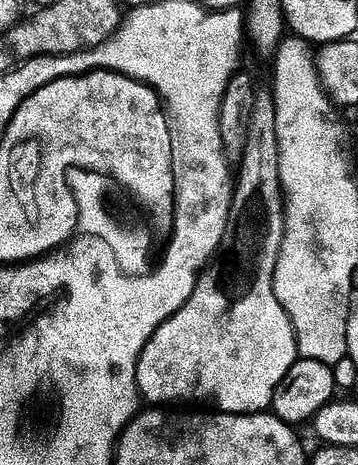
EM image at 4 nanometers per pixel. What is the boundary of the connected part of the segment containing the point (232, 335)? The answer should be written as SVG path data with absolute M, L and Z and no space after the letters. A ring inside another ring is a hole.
M260 86L256 89L254 112L250 117L244 157L238 165L238 175L234 181L236 201L232 205L230 227L226 235L224 235L224 241L220 244L219 252L216 253L208 267L200 273L196 285L194 286L194 294L190 294L188 301L186 301L169 320L161 320L157 323L156 333L146 342L146 346L140 355L140 360L136 363L136 387L139 388L141 397L143 397L149 405L172 406L168 404L176 404L179 400L185 400L188 404L209 404L209 406L212 407L209 409L215 410L216 412L230 412L233 411L234 406L240 406L236 404L244 404L245 409L243 408L243 411L245 413L248 411L256 412L255 414L264 414L272 407L272 399L275 397L275 391L278 390L279 383L286 378L286 374L290 373L291 368L295 366L300 356L300 348L296 344L296 331L290 322L290 318L286 314L286 310L282 306L282 302L278 302L274 290L275 268L278 266L278 258L282 250L284 236L284 201L281 195L279 176L279 138L278 126L276 125L276 95L272 93L271 87L264 86L263 88L263 86Z

